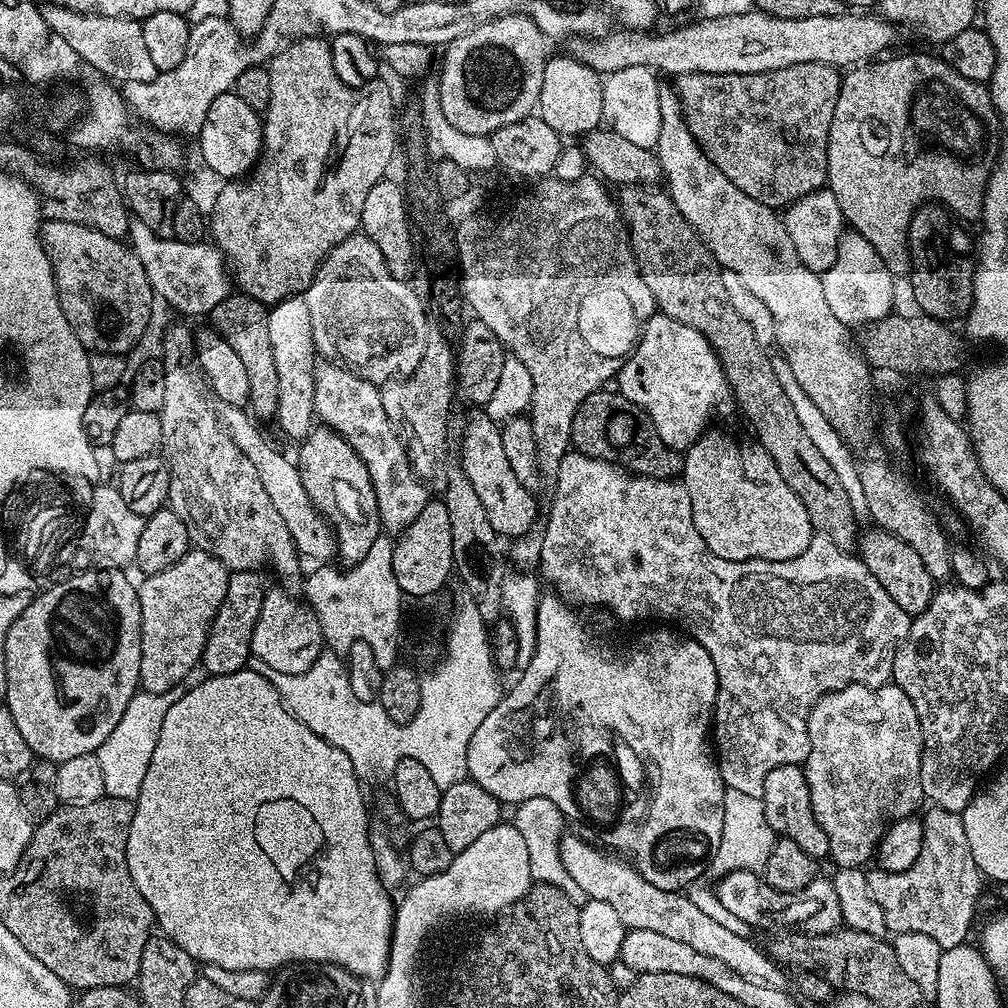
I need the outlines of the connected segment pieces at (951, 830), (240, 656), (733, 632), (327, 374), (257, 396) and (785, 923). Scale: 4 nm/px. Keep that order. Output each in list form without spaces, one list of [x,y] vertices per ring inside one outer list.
[[[935,806],[923,813],[922,854],[910,870],[884,872],[873,867],[868,872],[870,894],[886,918],[889,933],[926,934],[938,942],[940,949],[953,948],[969,939],[972,919],[976,916],[976,899],[980,896],[982,877],[966,842],[963,815]]]
[[[259,571],[234,572],[229,575],[226,598],[222,598],[220,609],[208,625],[208,637],[202,657],[202,668],[208,676],[221,676],[245,671],[247,660],[252,656],[252,635],[262,610],[262,598],[266,583]]]
[[[569,450],[562,458],[554,483],[556,493],[552,496],[552,509],[548,512],[548,524],[544,528],[539,575],[544,575],[556,587],[553,589],[573,605],[597,604],[600,608],[609,608],[620,620],[652,619],[656,620],[652,622],[667,622],[681,633],[697,640],[708,651],[714,662],[720,687],[714,713],[714,755],[716,763],[720,765],[720,776],[724,779],[725,789],[733,788],[739,793],[760,797],[764,779],[766,774],[770,774],[770,770],[787,764],[803,765],[810,754],[808,715],[821,696],[844,688],[847,684],[865,684],[867,688],[880,688],[892,680],[894,658],[910,630],[912,617],[906,614],[906,610],[902,610],[902,606],[894,603],[894,598],[890,598],[886,590],[882,590],[878,578],[874,578],[874,574],[866,570],[859,555],[843,552],[838,546],[834,546],[834,542],[830,542],[828,536],[813,535],[810,546],[793,560],[723,560],[708,549],[706,542],[702,542],[702,534],[698,534],[694,526],[690,494],[686,494],[686,486],[679,479],[656,480],[652,476],[637,476],[627,468]]]
[[[320,362],[314,373],[314,416],[325,428],[332,428],[366,462],[370,470],[370,482],[378,498],[380,527],[385,533],[399,534],[418,514],[430,499],[430,489],[412,473],[408,456],[404,452],[404,442],[388,421],[382,406],[381,389],[364,380],[351,368],[340,362]]]
[[[230,294],[210,313],[211,327],[215,328],[231,348],[250,374],[250,398],[248,408],[253,417],[261,421],[271,421],[276,415],[278,402],[278,372],[274,370],[274,350],[270,350],[270,330],[268,329],[268,308],[254,298],[243,294]]]
[[[738,869],[719,877],[715,881],[714,891],[726,910],[730,910],[731,914],[753,929],[768,928],[773,920],[781,924],[779,927],[784,930],[826,934],[835,932],[842,924],[842,906],[838,906],[836,887],[828,878],[814,879],[802,886],[802,890],[783,892],[774,890],[774,886],[770,886],[759,871]]]

